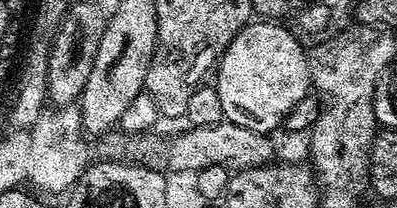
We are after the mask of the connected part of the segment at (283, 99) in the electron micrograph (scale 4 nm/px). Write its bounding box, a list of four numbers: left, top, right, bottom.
[213,20,312,135]

